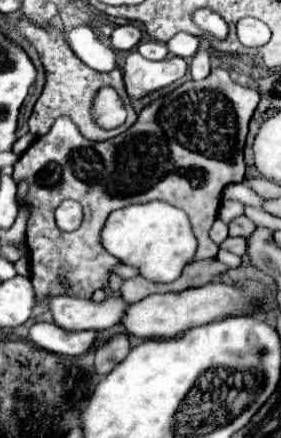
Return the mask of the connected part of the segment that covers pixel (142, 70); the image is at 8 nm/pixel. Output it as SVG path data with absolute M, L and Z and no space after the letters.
M131 50L125 66L123 66L123 78L129 98L141 98L149 92L161 90L165 86L171 86L179 78L183 78L187 72L187 62L177 56L169 56L165 60L147 60L137 50Z

